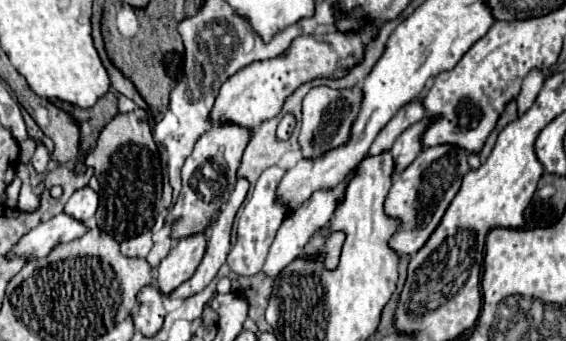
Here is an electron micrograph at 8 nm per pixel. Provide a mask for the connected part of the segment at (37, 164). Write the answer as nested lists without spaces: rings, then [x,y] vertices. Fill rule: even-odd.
[[[44,145],[36,147],[36,153],[34,153],[34,157],[32,157],[34,171],[36,171],[36,173],[44,173],[44,171],[46,171],[48,161],[50,161],[50,153],[48,153],[48,149],[46,149]]]

